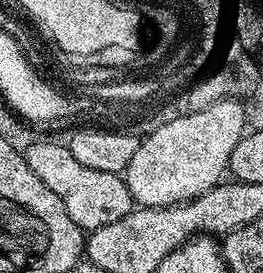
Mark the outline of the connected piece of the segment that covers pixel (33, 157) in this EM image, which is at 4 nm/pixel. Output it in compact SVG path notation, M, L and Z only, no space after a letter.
M40 141L21 152L23 160L61 197L61 205L77 221L77 225L85 233L101 229L101 225L113 225L113 221L121 221L125 213L133 210L133 200L129 193L129 185L122 174L104 173L101 169L89 169L89 165L81 165L77 157L62 142L46 143Z

